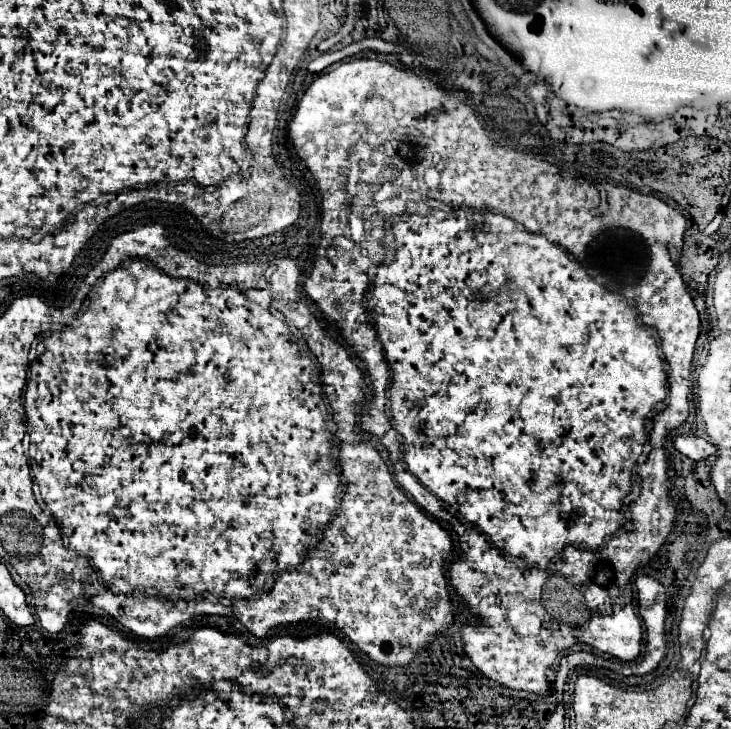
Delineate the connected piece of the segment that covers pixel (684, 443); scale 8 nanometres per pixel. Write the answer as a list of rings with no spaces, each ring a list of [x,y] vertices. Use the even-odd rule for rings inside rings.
[[[676,435],[672,439],[676,451],[680,451],[682,455],[694,459],[694,461],[700,461],[700,459],[708,459],[710,455],[714,455],[714,447],[712,443],[708,443],[706,439],[702,437],[696,437],[696,435]]]

